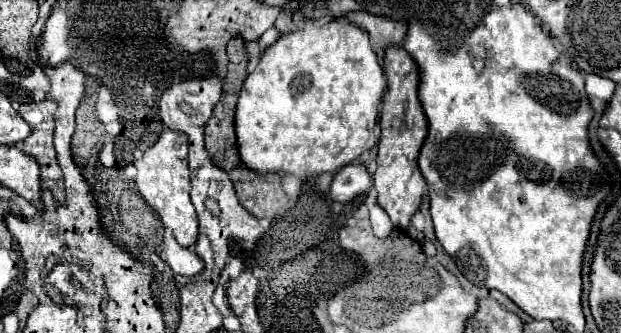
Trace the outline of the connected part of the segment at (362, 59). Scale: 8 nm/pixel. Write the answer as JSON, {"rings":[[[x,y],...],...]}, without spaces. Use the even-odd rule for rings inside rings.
{"rings":[[[306,21],[308,25],[304,29],[292,31],[292,33],[284,33],[276,43],[272,43],[260,57],[260,63],[256,65],[256,69],[246,77],[244,87],[240,91],[240,99],[238,99],[238,107],[236,107],[236,139],[238,139],[238,151],[242,157],[242,163],[246,163],[246,167],[258,171],[258,173],[292,173],[300,179],[310,179],[310,177],[318,177],[320,173],[332,171],[336,173],[338,169],[342,169],[344,165],[356,161],[364,151],[368,151],[374,143],[376,143],[376,121],[380,119],[380,105],[384,99],[384,93],[388,89],[384,71],[378,63],[378,57],[370,45],[370,37],[368,31],[364,31],[362,27],[354,25],[354,23],[342,23],[342,21],[330,21],[324,27],[316,27],[314,21]]]}

